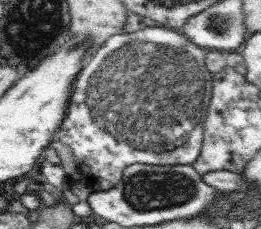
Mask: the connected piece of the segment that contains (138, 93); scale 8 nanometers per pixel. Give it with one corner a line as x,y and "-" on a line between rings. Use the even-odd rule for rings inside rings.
149,26
149,28
140,29
133,33
117,33
111,34
108,39
103,42
99,50
93,52
89,59
86,60
83,70
79,72
73,88
68,115
63,121
60,128
61,140
69,145
82,173
83,181
94,191
107,191
114,188
121,180
124,171
132,165
160,165
160,166
176,166
176,165
193,165
200,156
200,150
204,139
202,120
208,111
208,106
212,97
213,75
212,72
205,67
206,53
201,46
193,44
191,40
187,40
183,30
161,30
161,26

